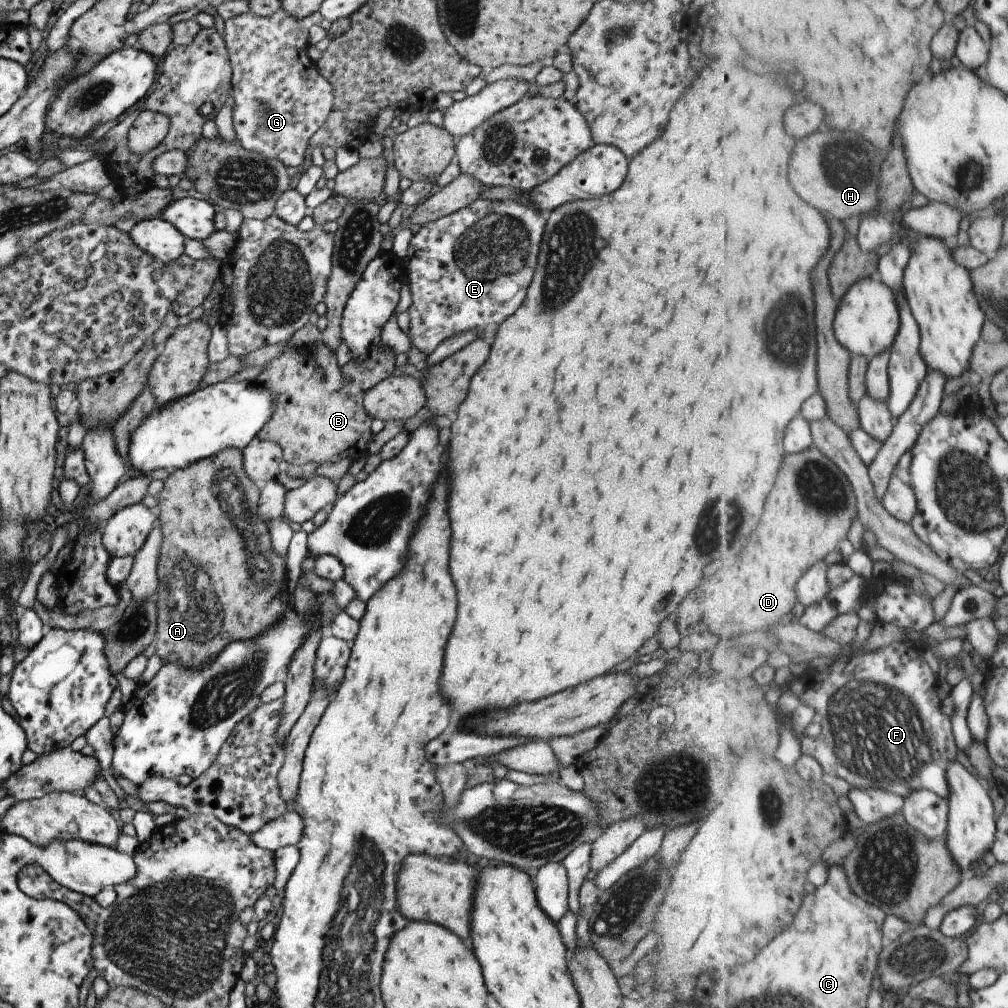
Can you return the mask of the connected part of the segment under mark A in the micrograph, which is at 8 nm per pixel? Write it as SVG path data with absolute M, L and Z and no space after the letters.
M226 448L191 463L182 469L172 469L168 476L162 480L163 486L158 493L158 504L156 508L157 518L160 522L162 541L160 544L160 556L157 559L156 575L159 579L156 587L156 634L155 654L163 663L178 662L186 667L196 669L201 663L212 659L218 652L233 641L251 639L268 629L281 614L269 614L269 612L283 612L281 604L277 602L276 590L280 588L278 580L284 576L284 560L270 549L268 541L268 524L263 523L256 514L256 504L260 493L260 487L251 482L244 473L242 467L242 451L234 448Z

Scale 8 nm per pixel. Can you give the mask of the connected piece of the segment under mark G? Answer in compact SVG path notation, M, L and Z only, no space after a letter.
M279 8L270 17L252 16L249 12L224 20L224 31L221 33L224 45L228 52L228 59L231 69L230 92L234 105L232 108L232 127L235 133L235 140L248 151L258 152L267 158L277 159L284 164L289 171L293 170L303 162L303 154L308 146L308 138L325 122L333 104L332 86L316 71L314 63L307 57L308 44L308 23L305 20L294 19L283 9Z

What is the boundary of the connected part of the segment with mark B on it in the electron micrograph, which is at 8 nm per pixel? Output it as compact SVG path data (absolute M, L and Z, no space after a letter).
M311 344L287 346L279 356L262 366L261 371L251 381L256 384L256 388L270 391L274 400L274 413L271 413L255 437L278 444L285 465L339 462L345 457L357 458L360 454L363 456L367 442L373 434L369 431L372 418L362 409L362 400L366 390L391 375L395 367L395 353L391 353L387 348L381 350L373 347L360 361L357 357L349 359L342 367L338 367L343 386L337 391L327 392L324 388L323 371L315 363L310 350Z

